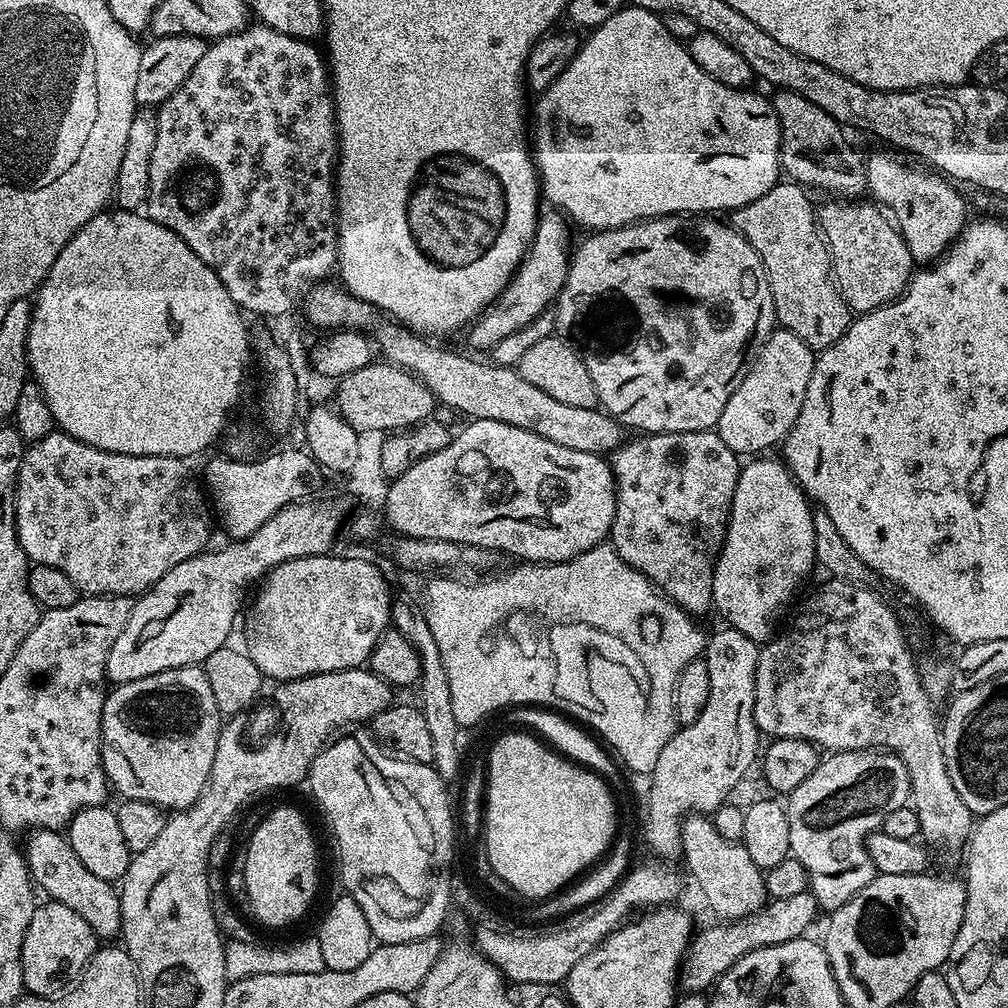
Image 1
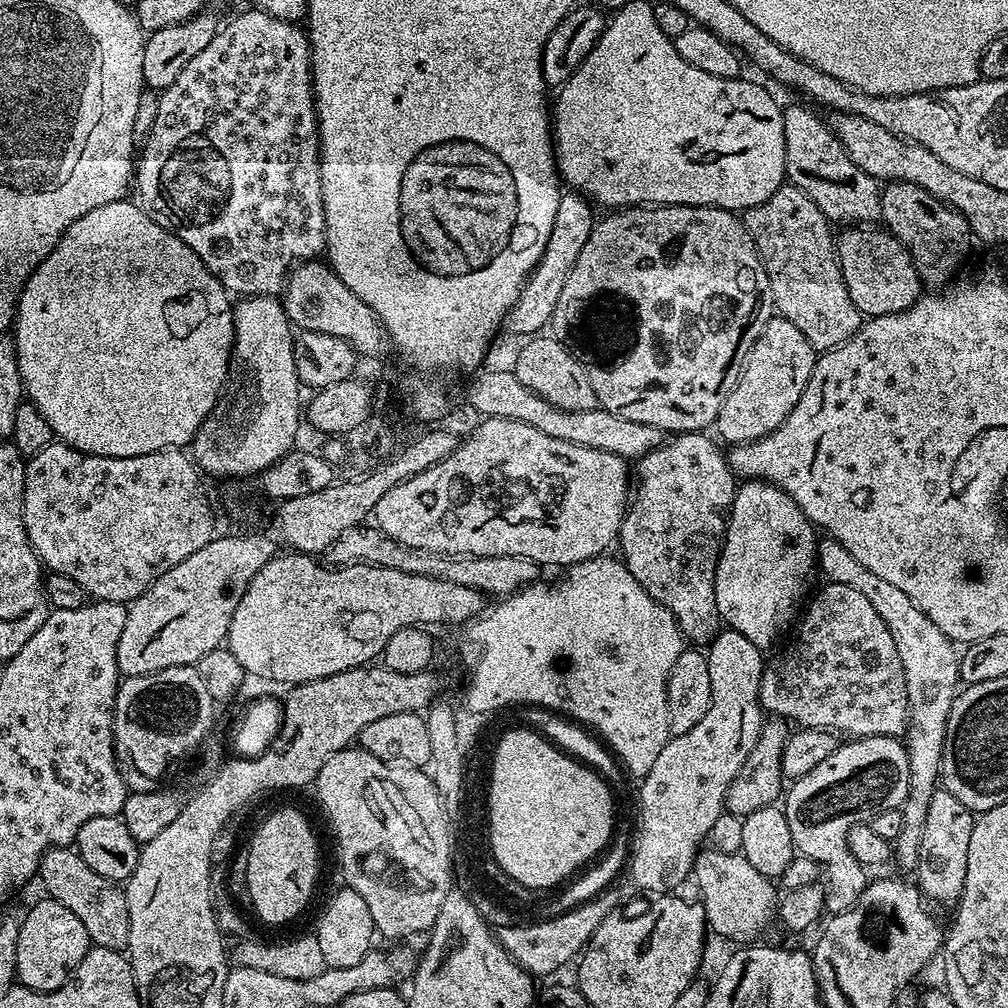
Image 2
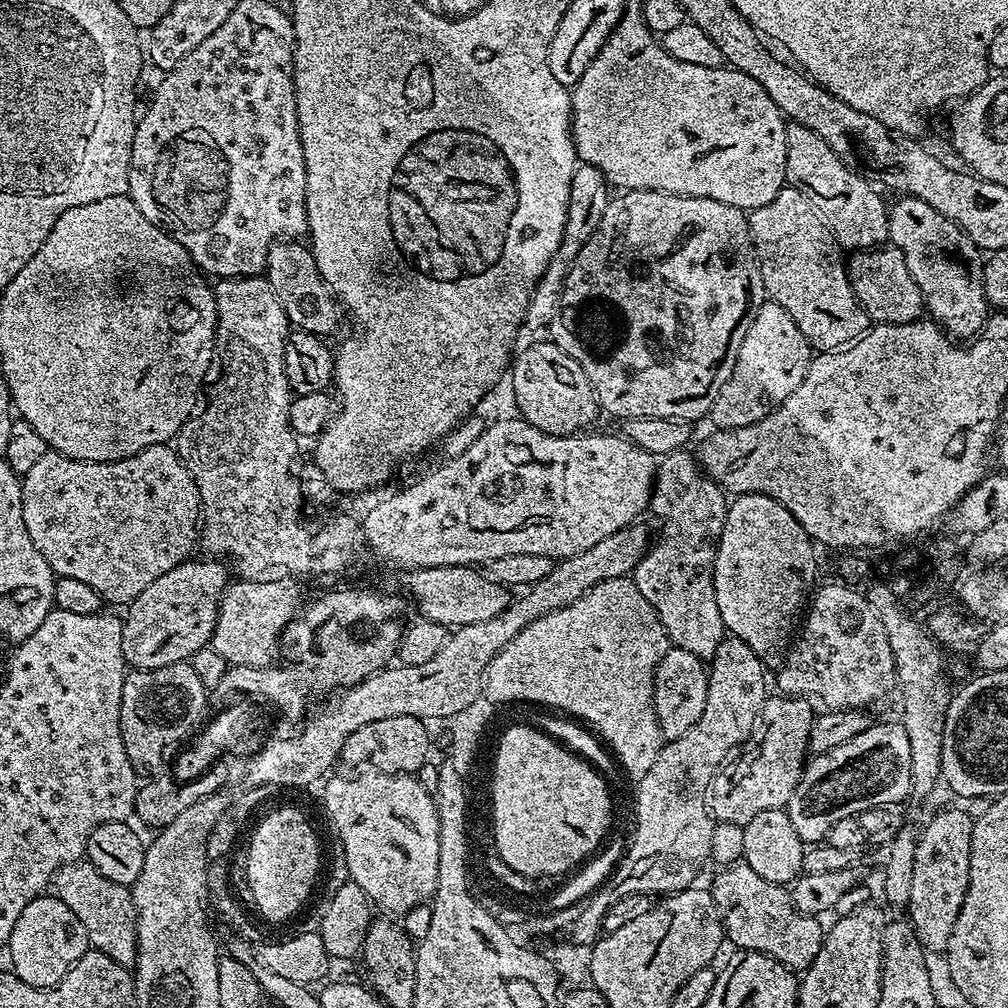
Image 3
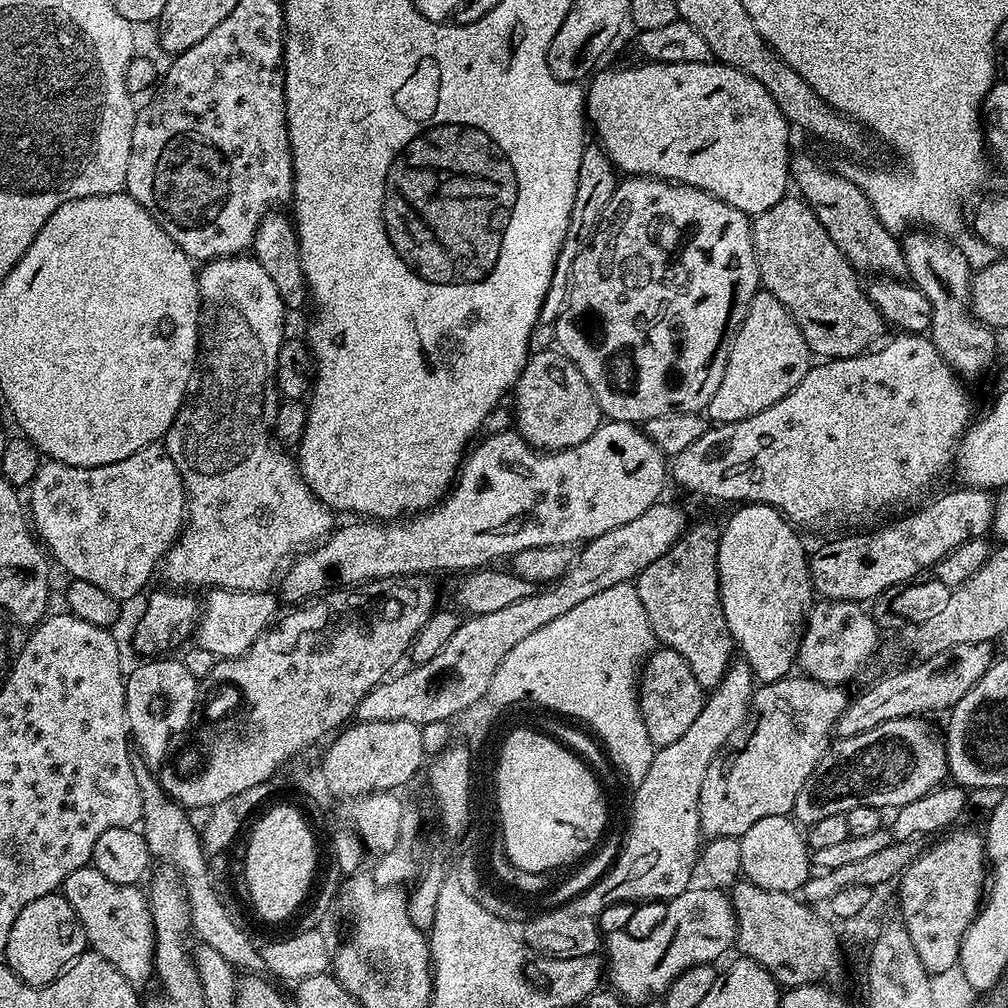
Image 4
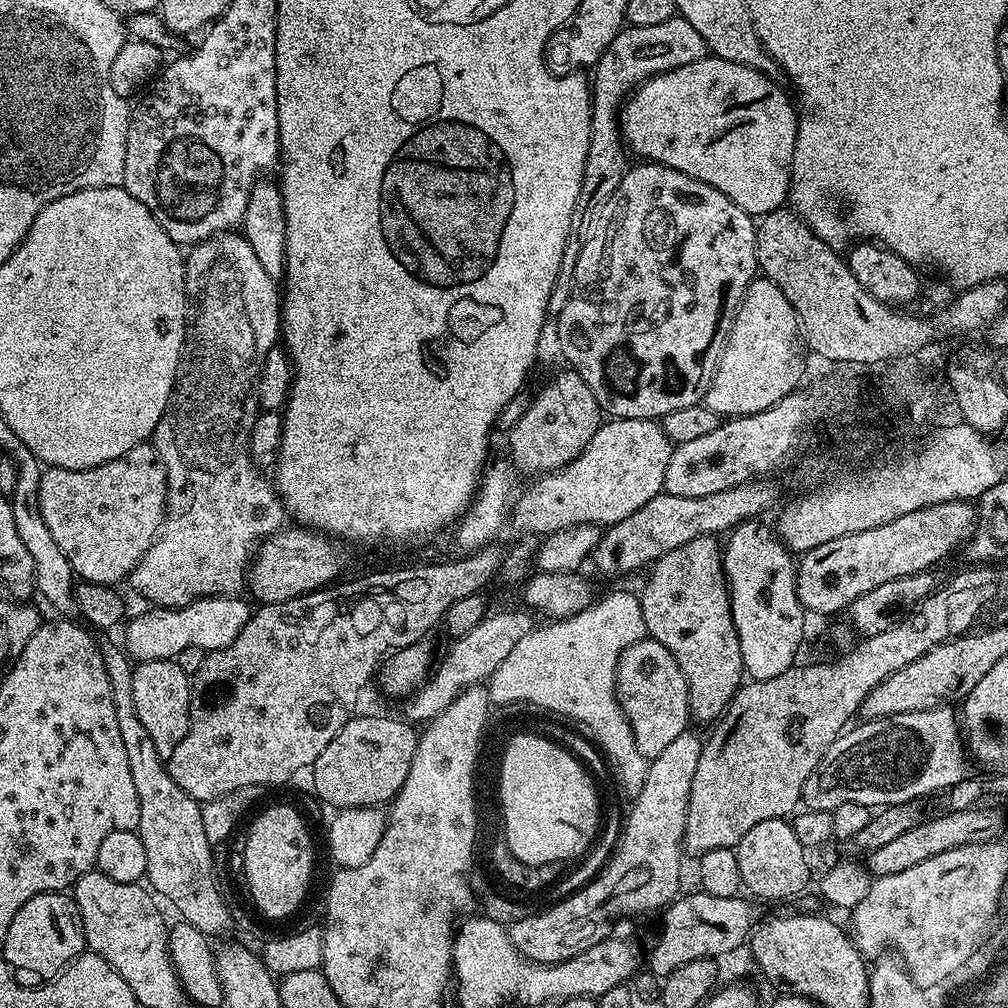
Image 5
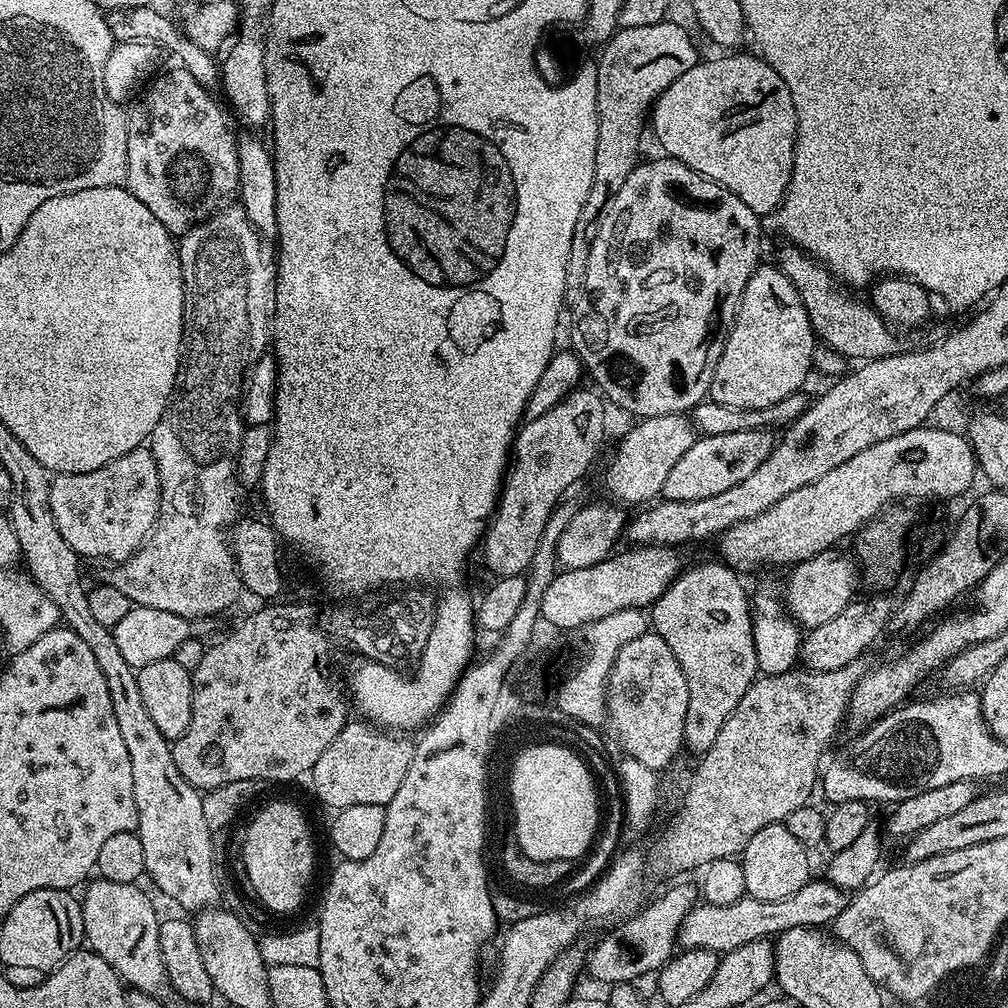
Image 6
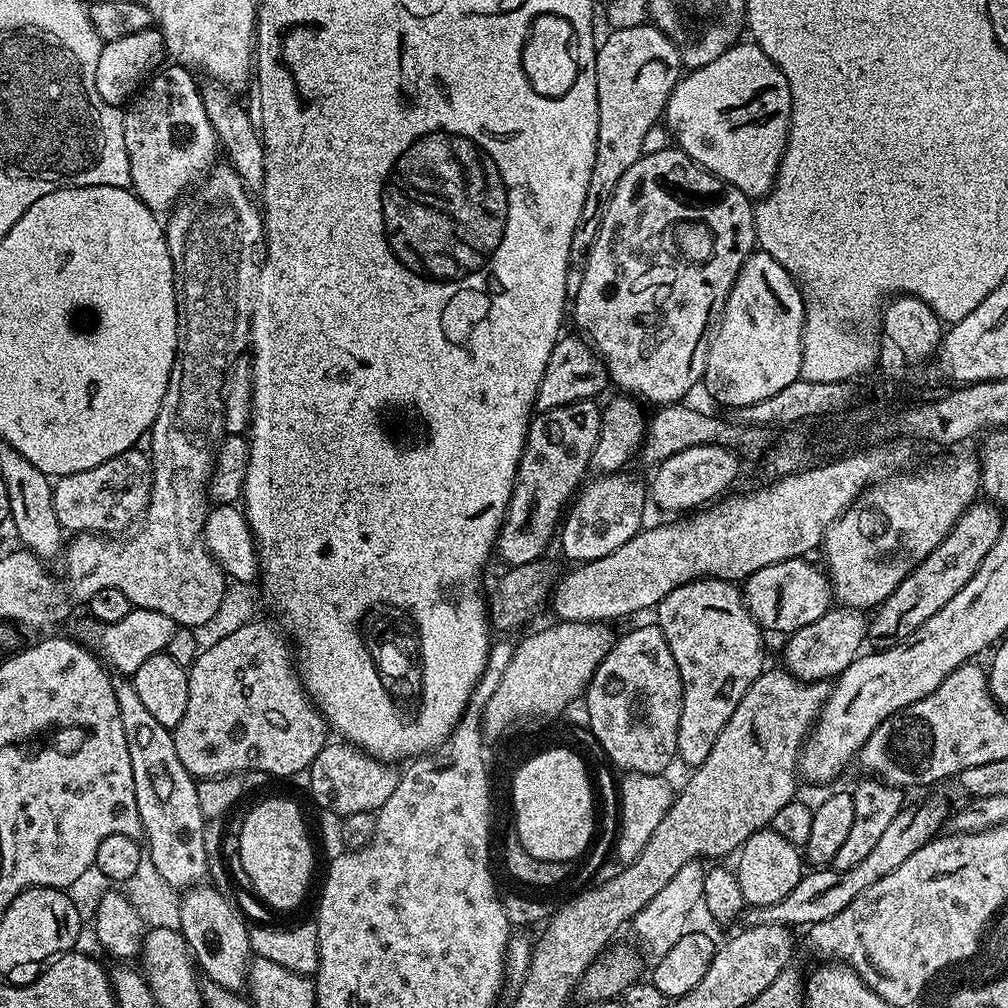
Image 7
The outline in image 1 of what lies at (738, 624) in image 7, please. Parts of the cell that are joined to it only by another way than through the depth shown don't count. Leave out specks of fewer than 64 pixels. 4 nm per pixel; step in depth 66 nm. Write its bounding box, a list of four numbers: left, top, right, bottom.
[610,430,742,618]

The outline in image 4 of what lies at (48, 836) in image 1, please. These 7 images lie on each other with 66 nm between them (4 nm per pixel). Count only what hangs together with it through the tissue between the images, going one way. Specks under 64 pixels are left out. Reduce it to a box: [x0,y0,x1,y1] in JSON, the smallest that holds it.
[62,865,153,988]

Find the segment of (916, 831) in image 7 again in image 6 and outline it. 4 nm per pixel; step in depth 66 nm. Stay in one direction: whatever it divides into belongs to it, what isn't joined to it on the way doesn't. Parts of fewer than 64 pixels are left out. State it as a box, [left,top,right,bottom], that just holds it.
[678,878,849,954]

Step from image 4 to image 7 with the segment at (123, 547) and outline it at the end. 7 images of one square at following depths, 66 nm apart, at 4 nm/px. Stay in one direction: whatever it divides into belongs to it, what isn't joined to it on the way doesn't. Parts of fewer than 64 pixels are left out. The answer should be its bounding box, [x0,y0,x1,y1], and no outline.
[52,447,152,534]

